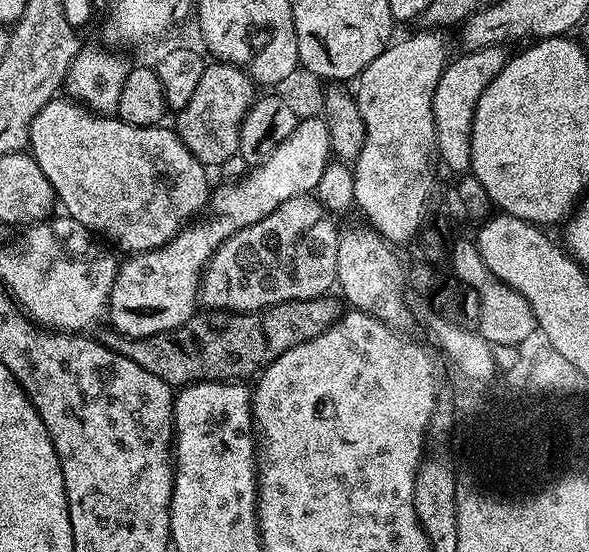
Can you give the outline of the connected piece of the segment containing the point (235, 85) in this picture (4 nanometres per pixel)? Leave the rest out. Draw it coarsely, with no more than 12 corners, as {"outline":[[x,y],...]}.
{"outline":[[207,63],[174,130],[200,164],[240,149],[255,81]]}

